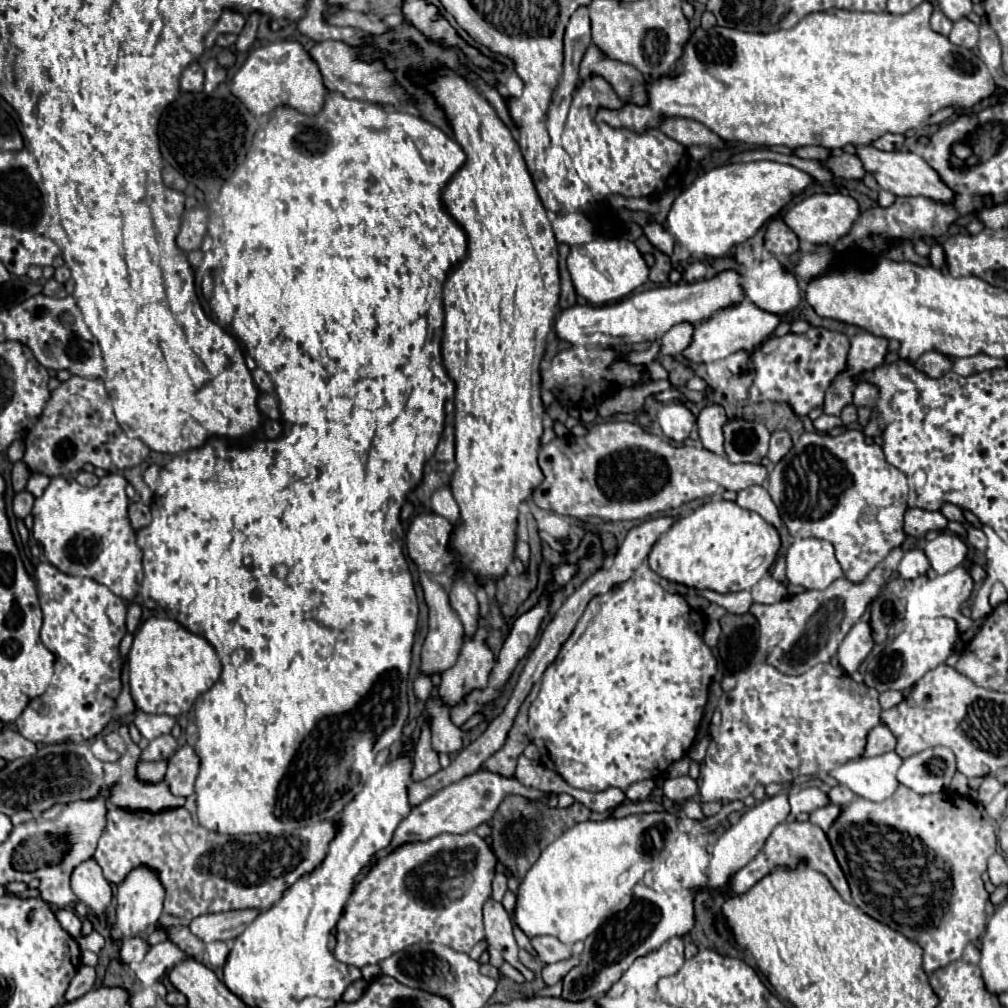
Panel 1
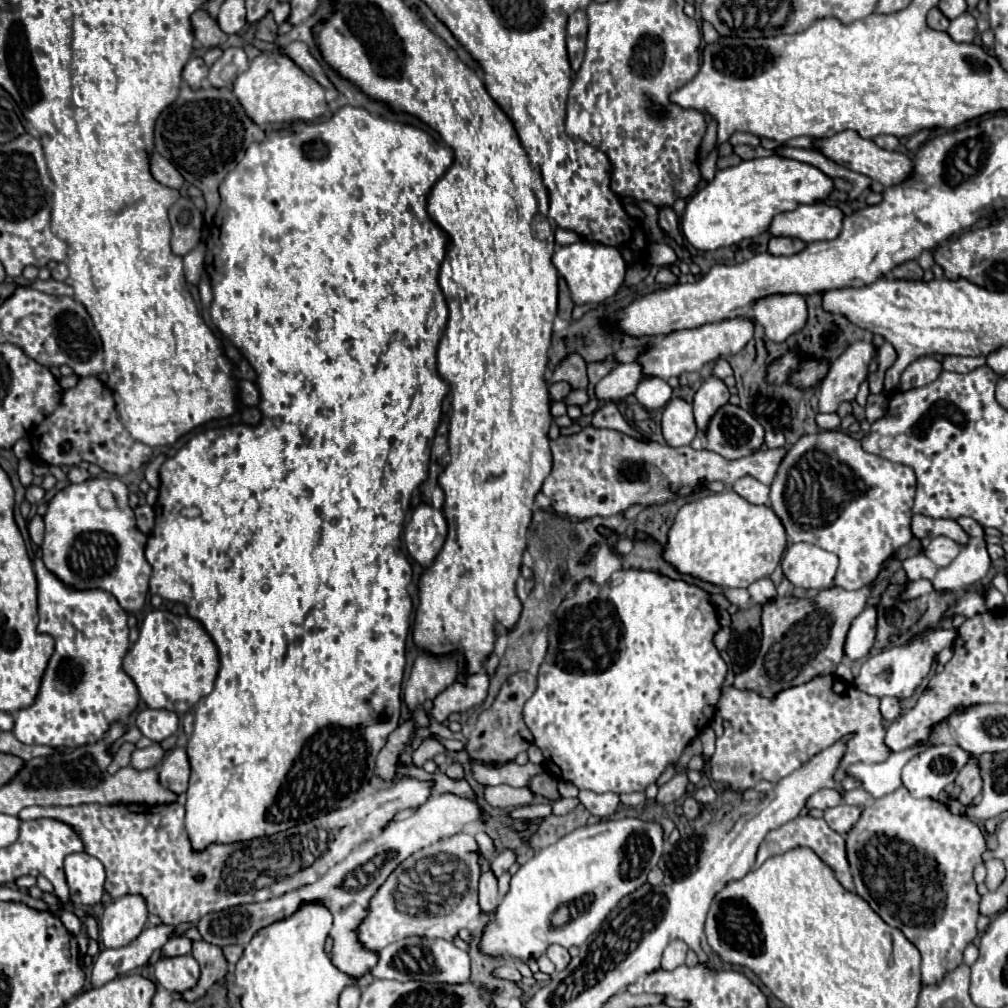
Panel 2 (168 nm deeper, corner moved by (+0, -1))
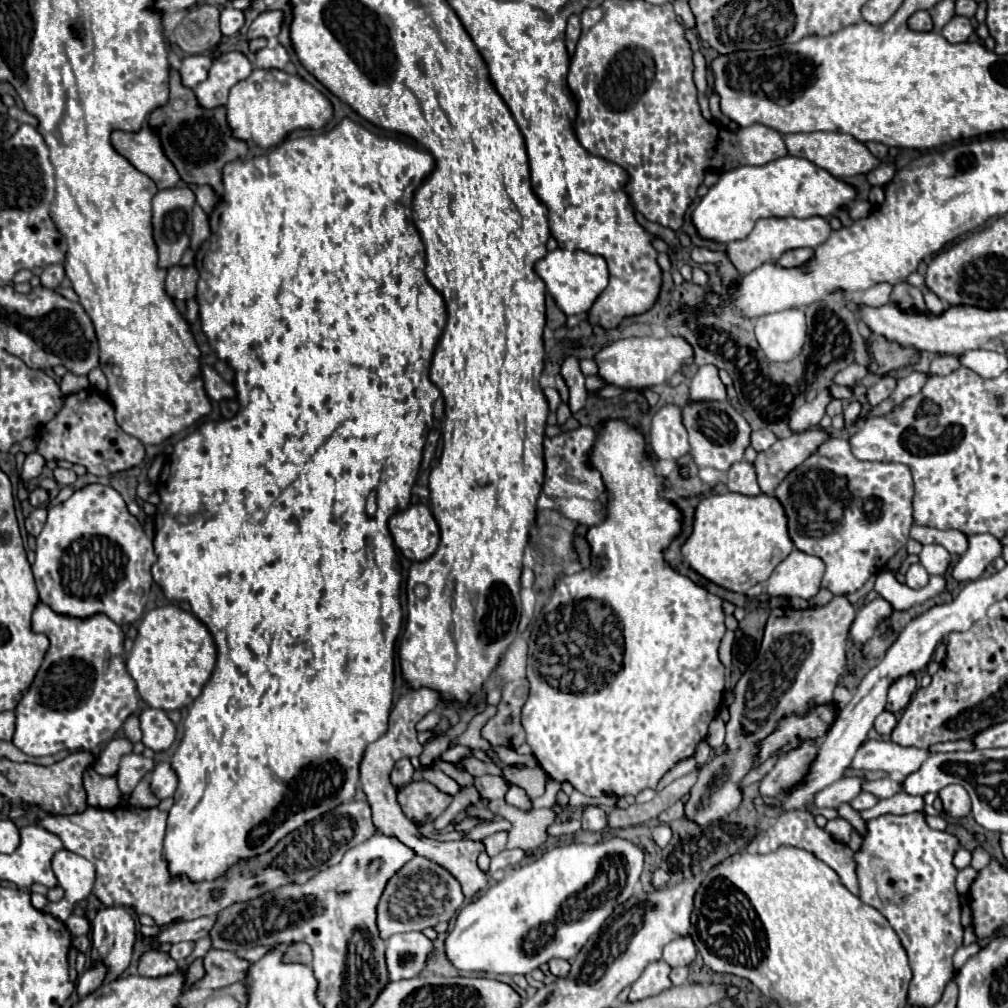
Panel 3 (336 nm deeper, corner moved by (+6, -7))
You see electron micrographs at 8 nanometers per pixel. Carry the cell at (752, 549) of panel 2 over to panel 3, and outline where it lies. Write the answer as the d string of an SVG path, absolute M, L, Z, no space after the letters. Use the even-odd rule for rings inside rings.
M722 493L722 495L710 495L704 497L694 513L692 533L682 543L682 559L704 579L736 593L746 593L756 583L764 583L774 567L788 557L788 553L794 549L790 537L788 537L788 519L784 517L784 509L780 509L780 503L776 497L744 497L740 493Z

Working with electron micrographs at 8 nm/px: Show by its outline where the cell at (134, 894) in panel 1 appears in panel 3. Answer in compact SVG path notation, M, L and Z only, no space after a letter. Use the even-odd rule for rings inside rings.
M124 907L100 909L92 921L92 959L104 961L110 969L104 983L116 979L132 959L136 923Z

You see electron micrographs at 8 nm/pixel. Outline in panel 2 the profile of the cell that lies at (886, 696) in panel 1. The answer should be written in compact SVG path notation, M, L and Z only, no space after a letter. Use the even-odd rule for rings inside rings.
M882 697L882 699L880 699L880 713L882 713L882 717L884 717L886 721L894 721L894 719L902 713L900 701L894 699L894 697Z

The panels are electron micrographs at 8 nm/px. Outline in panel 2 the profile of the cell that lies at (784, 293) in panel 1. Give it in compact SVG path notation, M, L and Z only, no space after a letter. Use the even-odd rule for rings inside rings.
M770 295L754 305L754 319L764 327L770 341L782 343L802 331L808 319L806 299L802 295Z

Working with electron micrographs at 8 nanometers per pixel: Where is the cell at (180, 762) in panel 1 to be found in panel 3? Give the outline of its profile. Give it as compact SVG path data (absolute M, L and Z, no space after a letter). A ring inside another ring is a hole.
M166 761L158 763L158 765L154 767L154 771L152 771L150 785L152 785L152 793L154 793L158 799L172 797L174 791L176 791L176 785L178 785L178 777L176 777L172 765L166 763Z

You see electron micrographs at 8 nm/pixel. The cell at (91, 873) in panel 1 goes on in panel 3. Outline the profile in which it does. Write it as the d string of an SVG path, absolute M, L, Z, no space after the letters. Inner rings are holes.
M62 849L54 855L52 869L58 885L64 889L64 897L58 902L49 902L44 907L44 913L66 921L72 909L92 893L96 881L96 867L88 859Z

